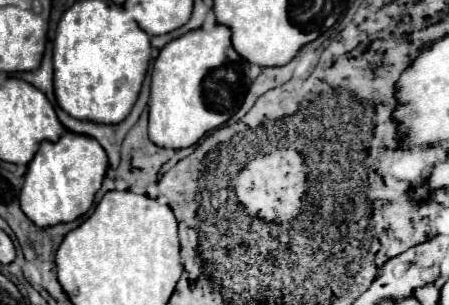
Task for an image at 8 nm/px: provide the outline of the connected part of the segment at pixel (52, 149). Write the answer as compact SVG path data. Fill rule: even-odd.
M65 131L59 141L45 141L39 147L39 153L27 167L25 183L21 189L21 209L37 225L49 227L57 223L75 221L85 215L95 199L95 193L101 187L101 181L107 173L109 159L105 149L97 139L87 135L77 135Z

